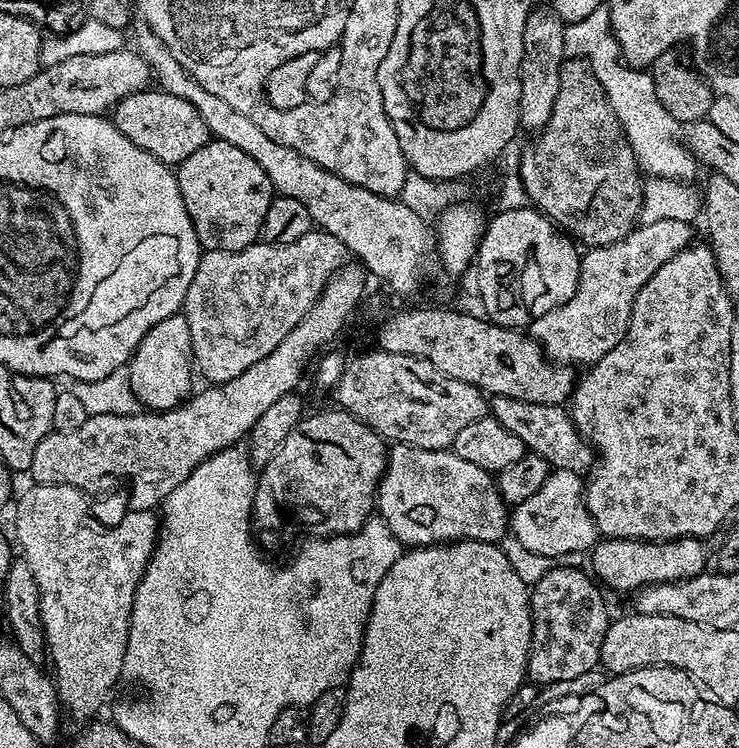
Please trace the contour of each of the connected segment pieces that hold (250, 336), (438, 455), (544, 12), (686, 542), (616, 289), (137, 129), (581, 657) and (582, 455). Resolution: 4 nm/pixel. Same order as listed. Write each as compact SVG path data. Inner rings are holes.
M313 230L302 234L298 242L285 244L265 244L257 242L237 252L208 250L201 255L198 270L194 270L194 279L190 282L190 290L186 290L186 298L182 315L186 318L186 326L190 326L190 342L195 367L205 376L209 385L225 384L238 374L250 370L258 358L266 358L302 322L302 318L314 306L314 302L322 294L326 282L341 264L345 263L346 249L334 234Z
M393 443L388 449L388 464L376 488L375 511L401 545L426 548L430 544L446 544L454 540L477 540L494 544L510 532L510 508L496 489L493 473L458 458L451 450L422 450L409 444Z
M546 6L533 7L526 18L526 30L522 30L522 66L520 81L520 128L535 134L550 122L554 110L554 98L558 98L560 67L566 59L564 55L564 25L559 14L551 12Z
M683 536L677 540L610 540L601 539L592 545L593 577L605 589L635 594L645 584L669 584L699 576L710 564L710 548L703 539L695 536Z
M666 218L649 224L641 223L628 232L621 240L597 248L589 247L580 258L580 273L574 294L566 302L554 306L554 310L546 310L530 325L530 335L541 348L549 360L565 366L591 366L597 364L603 356L610 354L614 346L624 337L624 332L630 322L630 314L634 306L634 298L638 298L638 290L650 282L650 278L674 254L689 247L693 243L693 225L689 222L674 222L674 218Z
M161 90L135 92L122 98L122 102L111 109L110 119L130 142L134 142L134 146L142 146L142 150L154 154L154 158L169 166L179 166L210 139L202 115L191 103Z
M553 566L546 574L542 574L537 584L531 585L532 641L528 655L527 679L531 683L533 680L536 686L571 680L583 681L584 675L594 671L600 664L602 638L608 629L610 615L608 616L608 608L604 605L605 593L598 587L597 581L587 571L584 572L579 572L576 568Z
M494 396L490 400L490 414L506 430L518 434L529 453L543 456L544 461L553 469L561 468L581 474L591 469L594 463L594 449L577 430L571 415L561 405L522 402L505 396Z

